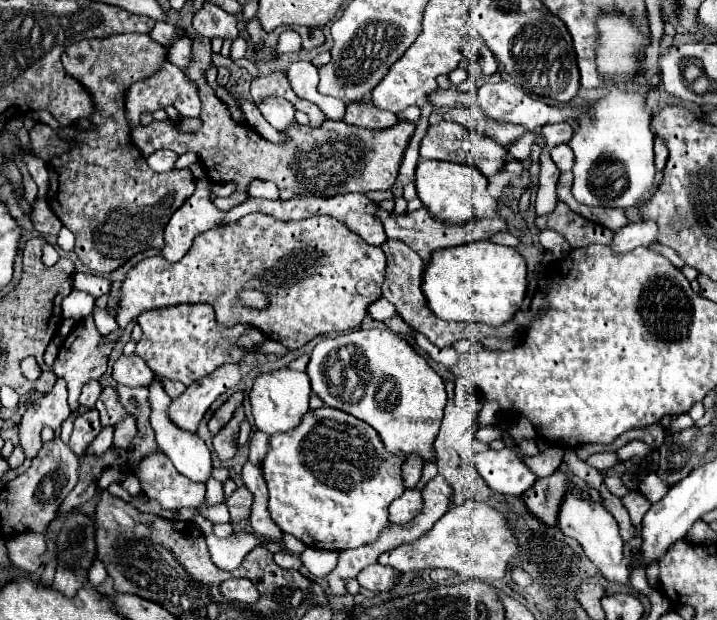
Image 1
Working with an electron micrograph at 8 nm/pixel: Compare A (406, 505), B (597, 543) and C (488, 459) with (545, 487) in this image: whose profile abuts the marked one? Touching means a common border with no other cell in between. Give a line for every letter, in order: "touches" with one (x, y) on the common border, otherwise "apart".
A: apart
B: touches (560, 504)
C: touches (530, 487)

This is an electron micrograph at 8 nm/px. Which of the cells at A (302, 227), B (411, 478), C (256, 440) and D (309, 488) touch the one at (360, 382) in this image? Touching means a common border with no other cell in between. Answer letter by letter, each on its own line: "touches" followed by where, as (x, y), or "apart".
A: touches (343, 332)
B: touches (417, 456)
C: apart
D: touches (369, 426)

